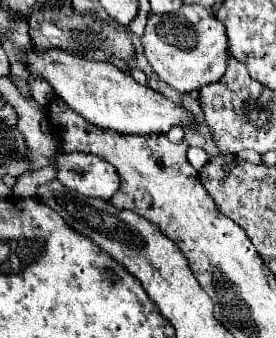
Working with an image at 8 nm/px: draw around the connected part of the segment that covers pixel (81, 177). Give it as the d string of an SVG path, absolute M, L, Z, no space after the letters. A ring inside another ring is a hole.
M57 150L51 166L57 170L57 180L63 186L85 196L109 200L119 188L117 170L97 156L81 152L61 154Z

